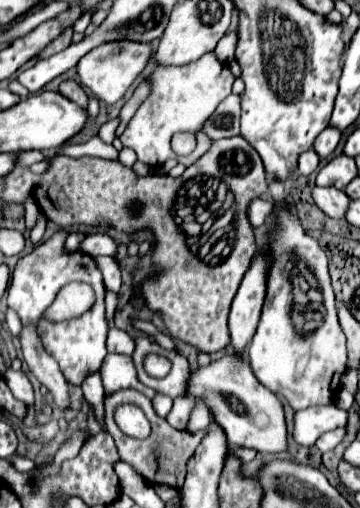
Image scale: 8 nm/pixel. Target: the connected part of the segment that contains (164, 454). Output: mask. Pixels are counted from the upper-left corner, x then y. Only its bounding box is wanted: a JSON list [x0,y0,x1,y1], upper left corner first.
[104,390,206,490]

